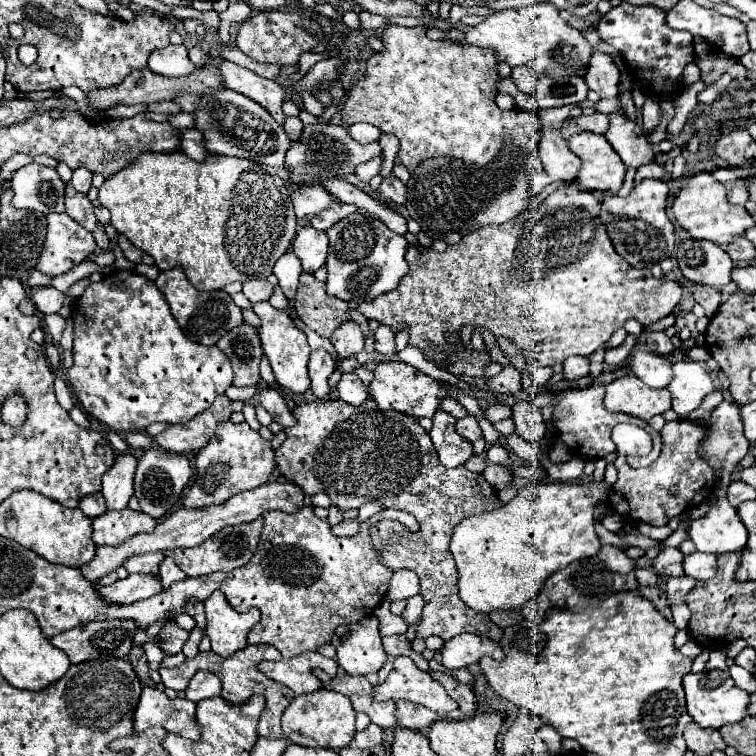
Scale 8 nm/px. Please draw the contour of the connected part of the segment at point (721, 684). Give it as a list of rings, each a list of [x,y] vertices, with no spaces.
[[[723,649],[711,651],[711,657],[701,673],[687,673],[683,677],[683,687],[687,695],[687,713],[699,727],[723,727],[727,723],[737,723],[745,717],[745,709],[749,705],[749,693],[745,689],[735,687],[729,667],[725,663],[727,655]]]

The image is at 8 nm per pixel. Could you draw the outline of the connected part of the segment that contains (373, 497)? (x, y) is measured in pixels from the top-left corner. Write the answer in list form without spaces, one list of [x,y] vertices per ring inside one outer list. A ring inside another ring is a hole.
[[[371,397],[359,407],[341,399],[305,403],[293,409],[293,417],[297,425],[287,429],[287,439],[275,451],[277,471],[287,481],[301,487],[307,495],[327,491],[341,513],[375,501],[385,509],[395,507],[417,517],[421,529],[415,539],[383,555],[383,565],[391,571],[407,567],[419,575],[425,607],[417,637],[439,635],[447,641],[461,633],[475,633],[499,641],[503,629],[489,615],[465,607],[457,595],[457,567],[449,551],[451,533],[459,521],[501,505],[497,491],[487,481],[483,483],[483,475],[471,473],[463,465],[445,469],[437,459],[429,433],[417,419],[399,411],[381,411]]]

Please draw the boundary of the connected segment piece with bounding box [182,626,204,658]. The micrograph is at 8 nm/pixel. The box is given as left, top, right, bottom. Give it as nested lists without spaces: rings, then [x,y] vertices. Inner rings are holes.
[[[197,626],[190,632],[189,639],[183,646],[182,652],[187,658],[193,658],[199,652],[199,644],[204,636],[204,631]]]

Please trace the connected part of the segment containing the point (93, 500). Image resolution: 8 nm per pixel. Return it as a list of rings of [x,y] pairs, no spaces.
[[[93,493],[93,495],[87,495],[85,499],[81,499],[79,503],[79,509],[87,515],[87,517],[99,517],[101,513],[105,513],[105,499],[101,493]]]

